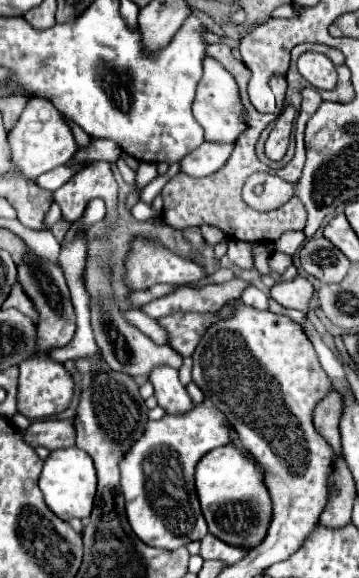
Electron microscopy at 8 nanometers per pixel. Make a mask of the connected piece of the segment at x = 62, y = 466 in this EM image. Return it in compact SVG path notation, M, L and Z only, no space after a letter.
M66 448L66 450L54 450L44 460L44 468L38 480L38 486L44 494L46 506L64 522L70 522L72 518L88 518L94 504L94 492L96 492L96 472L90 456L82 452L80 448Z

